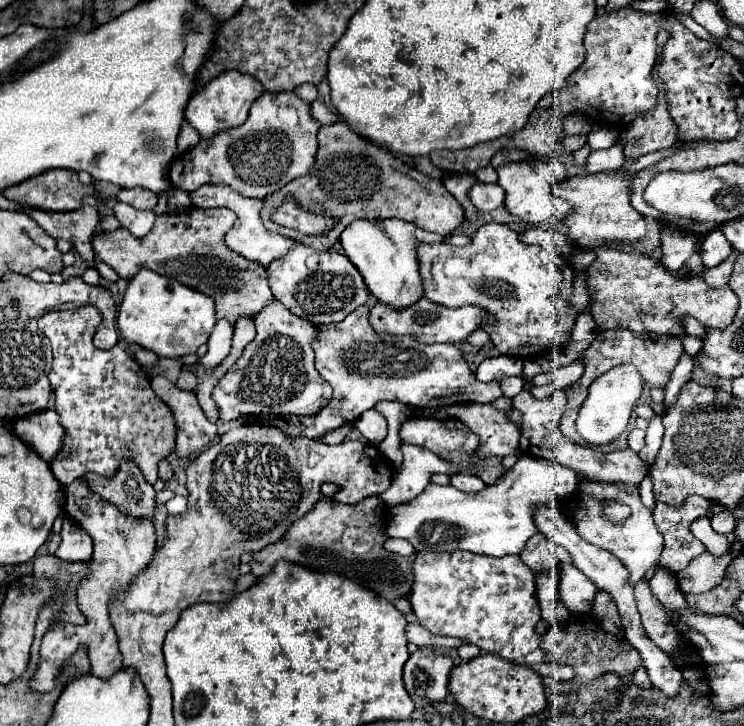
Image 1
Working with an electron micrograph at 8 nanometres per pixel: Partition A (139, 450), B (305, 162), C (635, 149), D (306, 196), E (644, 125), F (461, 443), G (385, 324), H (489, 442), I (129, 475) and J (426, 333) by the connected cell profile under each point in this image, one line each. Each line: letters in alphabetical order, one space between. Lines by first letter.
A
B
C E
D
F
G J
H
I

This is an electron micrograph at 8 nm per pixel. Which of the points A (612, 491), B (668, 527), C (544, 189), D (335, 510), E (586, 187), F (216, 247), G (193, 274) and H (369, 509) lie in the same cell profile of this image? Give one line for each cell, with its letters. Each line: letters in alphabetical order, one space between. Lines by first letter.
A
B
C
D H
E
F G

